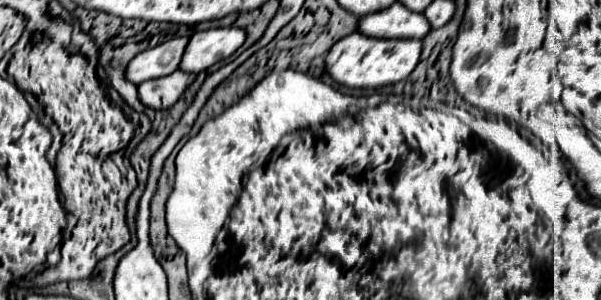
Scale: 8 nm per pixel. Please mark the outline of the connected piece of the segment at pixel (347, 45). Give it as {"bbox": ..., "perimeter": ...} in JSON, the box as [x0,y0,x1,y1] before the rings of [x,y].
{"bbox":[325,32,421,88],"perimeter":[[[359,32],[347,34],[339,42],[335,42],[325,56],[325,70],[331,78],[347,88],[381,88],[405,80],[419,62],[421,40],[379,40],[369,38]]]}

